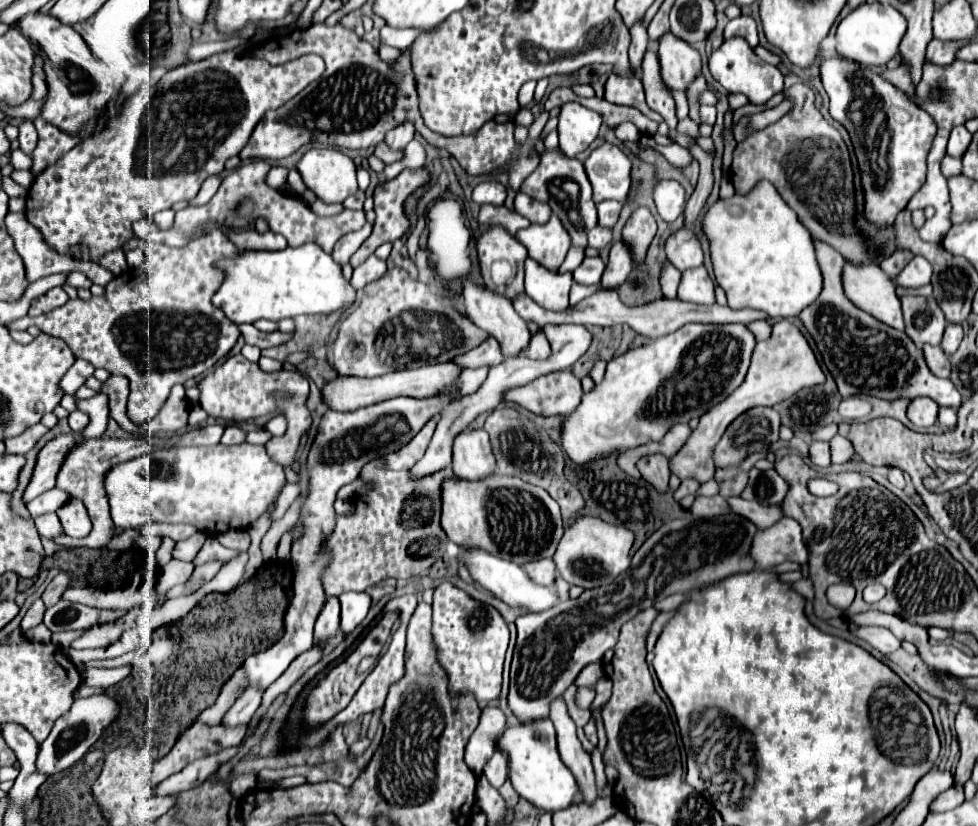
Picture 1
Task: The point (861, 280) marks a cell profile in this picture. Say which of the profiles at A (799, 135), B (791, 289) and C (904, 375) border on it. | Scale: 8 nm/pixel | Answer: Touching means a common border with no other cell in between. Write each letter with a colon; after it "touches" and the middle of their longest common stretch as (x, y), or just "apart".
A: touches (860, 264)
B: apart
C: touches (863, 308)

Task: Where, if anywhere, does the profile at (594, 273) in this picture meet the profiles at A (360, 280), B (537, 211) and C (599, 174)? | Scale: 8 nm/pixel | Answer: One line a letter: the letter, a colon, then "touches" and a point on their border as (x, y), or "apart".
A: apart
B: apart
C: apart

